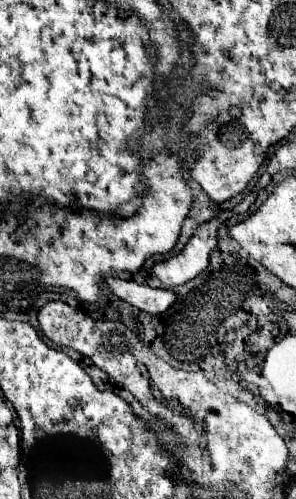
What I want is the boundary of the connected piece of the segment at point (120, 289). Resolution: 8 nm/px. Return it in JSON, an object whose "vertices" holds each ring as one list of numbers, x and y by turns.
{"vertices":[[108,278,106,284,114,296,118,296,120,300,124,300,124,302,128,302,128,304,132,304,148,314,162,314,176,300,176,294,170,290,150,288,150,286,138,284,134,280]]}

